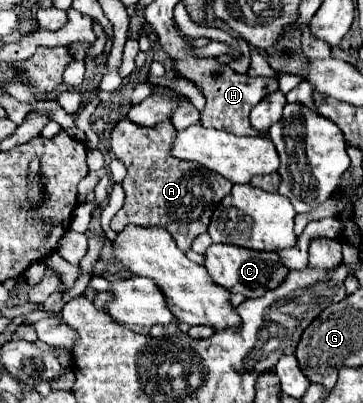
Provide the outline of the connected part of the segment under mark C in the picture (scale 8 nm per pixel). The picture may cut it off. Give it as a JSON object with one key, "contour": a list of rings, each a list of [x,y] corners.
{"contour":[[[212,243],[204,251],[204,267],[216,285],[228,289],[230,293],[242,293],[244,297],[260,297],[268,289],[278,287],[288,275],[288,269],[280,265],[276,251],[274,253],[252,251],[252,249],[244,249],[236,245],[222,245],[222,243]]]}

